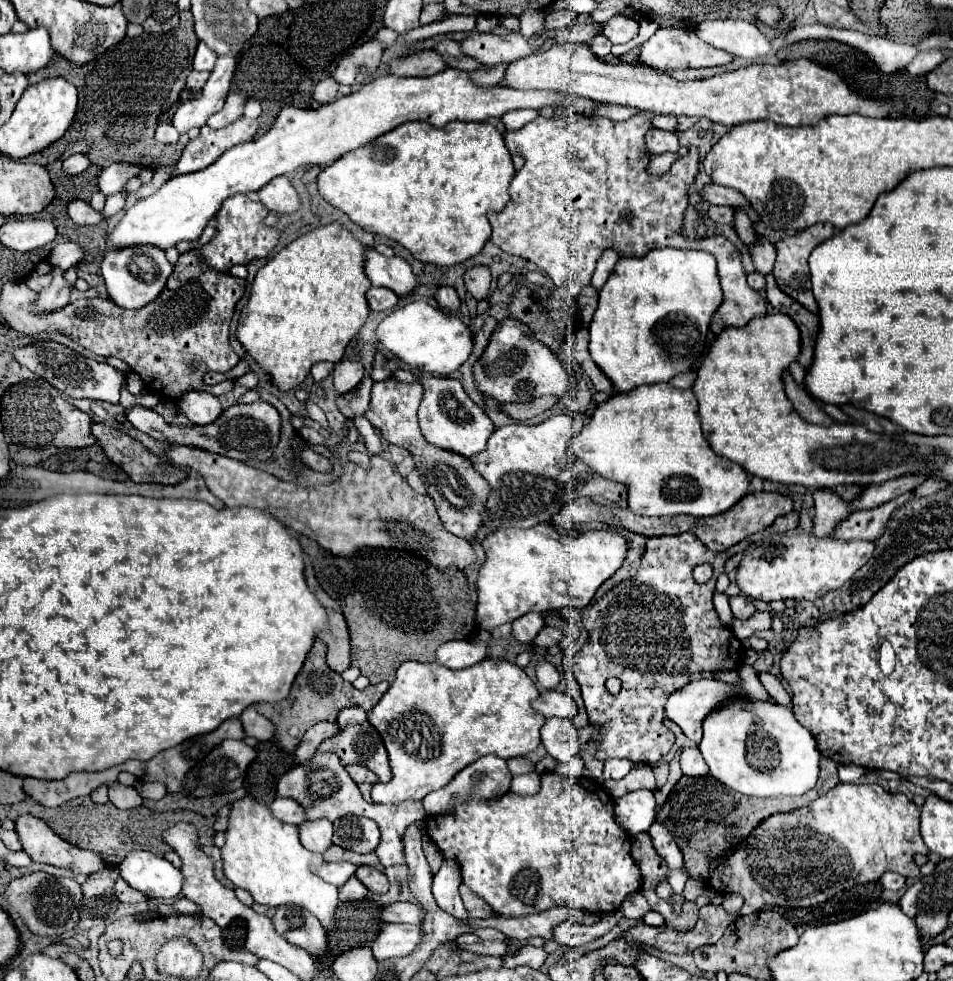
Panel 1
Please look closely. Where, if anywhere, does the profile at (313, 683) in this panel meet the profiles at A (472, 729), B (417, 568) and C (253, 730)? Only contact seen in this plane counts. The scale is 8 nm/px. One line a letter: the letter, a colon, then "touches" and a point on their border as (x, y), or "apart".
A: touches (380, 698)
B: touches (381, 681)
C: touches (268, 719)

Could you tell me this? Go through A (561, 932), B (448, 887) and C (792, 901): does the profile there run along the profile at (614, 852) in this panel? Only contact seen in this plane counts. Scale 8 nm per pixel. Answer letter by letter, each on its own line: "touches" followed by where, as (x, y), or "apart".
A: touches (610, 912)
B: touches (458, 867)
C: apart

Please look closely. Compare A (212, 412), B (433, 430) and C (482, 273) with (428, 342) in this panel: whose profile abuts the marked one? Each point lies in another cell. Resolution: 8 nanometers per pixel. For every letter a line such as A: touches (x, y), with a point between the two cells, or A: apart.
A: apart
B: touches (433, 374)
C: apart

